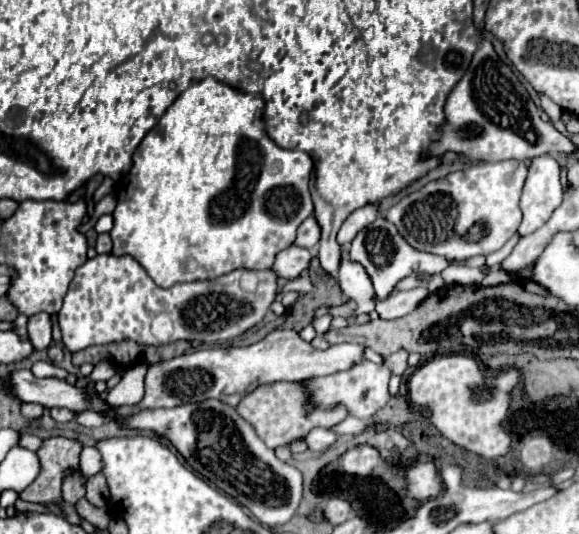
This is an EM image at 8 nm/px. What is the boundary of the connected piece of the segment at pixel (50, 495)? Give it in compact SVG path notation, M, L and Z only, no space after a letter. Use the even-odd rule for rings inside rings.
M51 436L43 440L41 448L37 450L41 472L35 478L33 484L29 484L19 496L25 502L37 502L37 504L55 504L61 506L61 486L63 478L81 472L79 468L79 456L81 456L83 444L77 440L69 440L63 436Z

